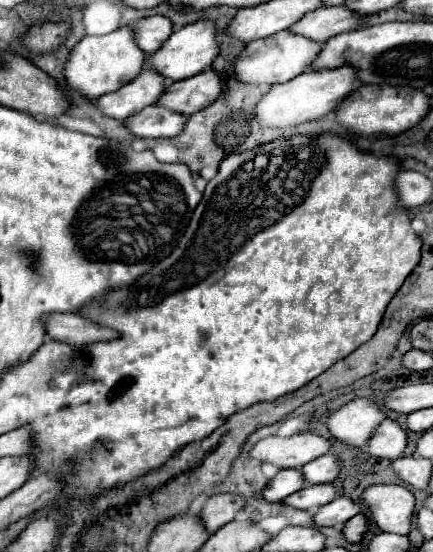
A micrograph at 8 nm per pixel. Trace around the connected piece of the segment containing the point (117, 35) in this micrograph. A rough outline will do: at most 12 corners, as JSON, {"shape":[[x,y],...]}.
{"shape":[[134,28],[84,36],[64,76],[90,100],[144,66]]}

